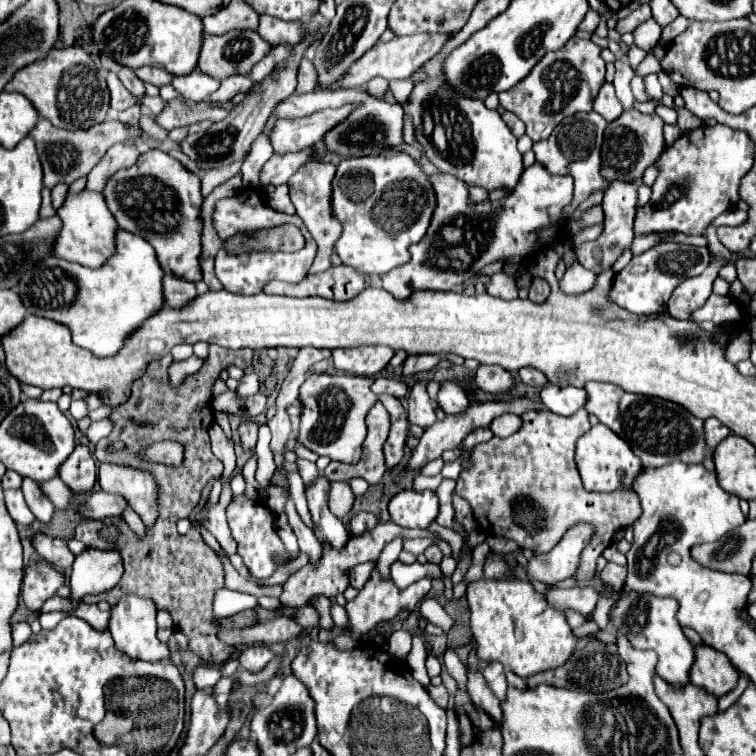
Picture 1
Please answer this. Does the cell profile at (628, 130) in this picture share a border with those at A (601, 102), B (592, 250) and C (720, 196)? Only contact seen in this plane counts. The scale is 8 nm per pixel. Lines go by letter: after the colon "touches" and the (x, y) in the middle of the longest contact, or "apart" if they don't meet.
A: touches (615, 118)
B: touches (624, 181)
C: touches (660, 155)

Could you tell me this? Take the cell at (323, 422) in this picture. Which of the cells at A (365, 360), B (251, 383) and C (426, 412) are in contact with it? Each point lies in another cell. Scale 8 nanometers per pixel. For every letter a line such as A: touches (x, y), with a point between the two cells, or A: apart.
A: touches (354, 374)
B: apart
C: touches (406, 417)

